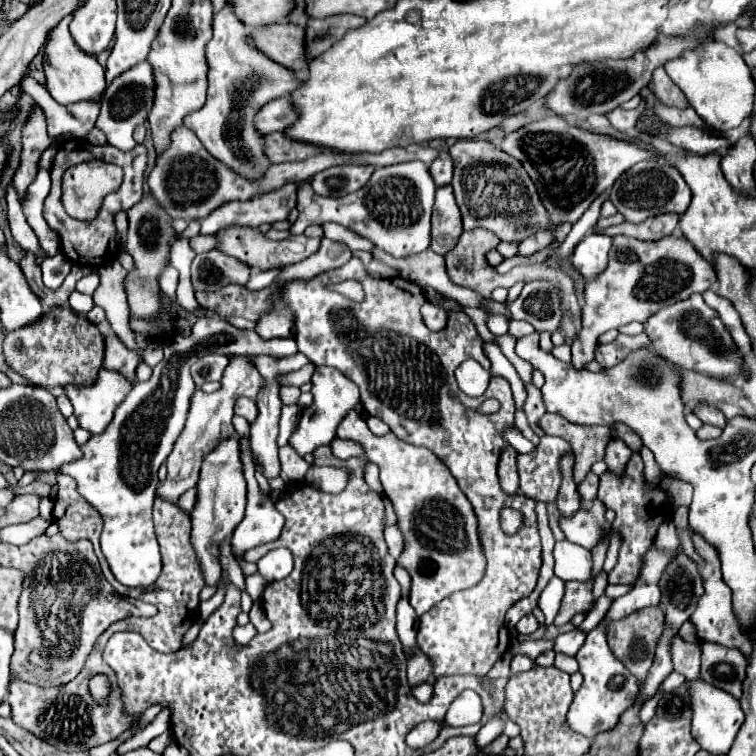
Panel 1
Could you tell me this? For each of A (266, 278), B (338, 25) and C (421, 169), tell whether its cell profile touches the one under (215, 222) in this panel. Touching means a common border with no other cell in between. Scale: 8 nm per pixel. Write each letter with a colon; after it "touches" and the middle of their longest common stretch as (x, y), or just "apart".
A: apart
B: apart
C: touches (296, 195)

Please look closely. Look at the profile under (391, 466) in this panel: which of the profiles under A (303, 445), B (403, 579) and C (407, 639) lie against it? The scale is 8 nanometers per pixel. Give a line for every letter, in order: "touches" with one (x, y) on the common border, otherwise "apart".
A: touches (341, 420)
B: touches (409, 575)
C: touches (412, 607)

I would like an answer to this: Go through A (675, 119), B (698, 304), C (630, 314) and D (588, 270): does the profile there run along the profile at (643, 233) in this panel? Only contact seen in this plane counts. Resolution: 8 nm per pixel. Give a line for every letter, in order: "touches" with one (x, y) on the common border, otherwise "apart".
A: apart
B: apart
C: touches (644, 239)
D: touches (601, 233)

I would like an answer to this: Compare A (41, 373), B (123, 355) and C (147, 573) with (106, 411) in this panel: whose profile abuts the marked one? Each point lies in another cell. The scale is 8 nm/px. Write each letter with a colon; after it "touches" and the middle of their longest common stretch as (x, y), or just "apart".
A: touches (85, 386)
B: touches (120, 374)
C: touches (114, 413)

